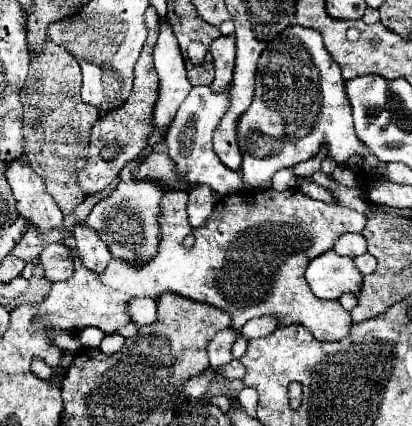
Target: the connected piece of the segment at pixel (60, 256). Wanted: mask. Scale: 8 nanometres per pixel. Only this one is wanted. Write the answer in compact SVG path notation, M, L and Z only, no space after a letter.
M65 243L47 245L39 255L39 263L49 281L67 281L75 271L75 257Z

